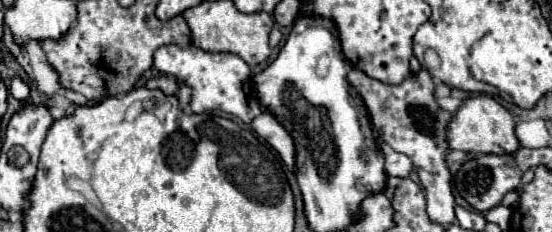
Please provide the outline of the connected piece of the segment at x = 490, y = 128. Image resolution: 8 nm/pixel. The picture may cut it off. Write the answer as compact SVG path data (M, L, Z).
M489 95L469 97L453 113L453 123L449 123L449 147L467 153L515 153L519 141L515 137L513 115Z

